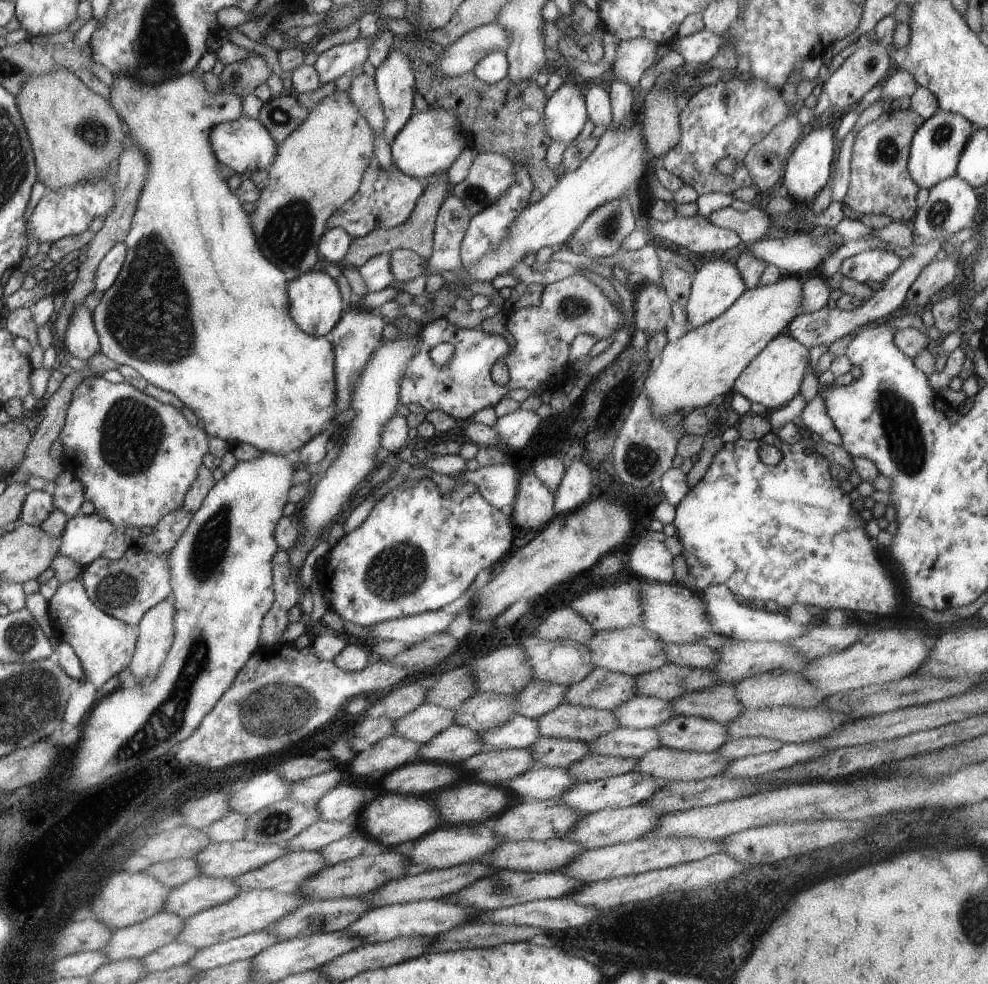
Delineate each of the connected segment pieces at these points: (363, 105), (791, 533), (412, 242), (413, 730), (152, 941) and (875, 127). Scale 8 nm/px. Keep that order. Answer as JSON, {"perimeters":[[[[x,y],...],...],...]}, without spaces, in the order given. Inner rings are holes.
{"perimeters":[[[[365,73],[360,74],[360,76],[353,76],[349,92],[352,102],[359,109],[360,114],[366,118],[368,124],[371,124],[372,130],[382,137],[386,116],[384,116],[382,102],[378,98],[373,78]]],[[[768,433],[760,440],[747,441],[744,439],[736,440],[731,443],[724,443],[722,449],[715,454],[714,460],[707,470],[705,476],[688,494],[675,506],[675,517],[671,522],[676,527],[676,536],[682,545],[682,556],[688,565],[687,585],[693,593],[701,593],[706,587],[711,585],[718,586],[724,584],[733,595],[740,597],[744,602],[750,604],[754,600],[760,602],[776,602],[781,611],[786,611],[792,604],[804,604],[804,606],[818,606],[820,609],[828,610],[830,608],[841,608],[848,612],[868,612],[874,616],[890,616],[894,612],[900,610],[902,606],[902,598],[900,598],[900,590],[898,590],[898,582],[892,576],[892,570],[886,566],[884,558],[880,556],[880,552],[876,550],[877,546],[872,544],[868,532],[864,527],[866,521],[858,516],[858,512],[852,506],[850,496],[842,490],[840,482],[832,476],[830,470],[831,462],[825,457],[817,453],[814,446],[814,438],[804,438],[794,444],[789,445],[776,433]],[[762,444],[772,444],[780,450],[782,459],[776,465],[766,465],[758,455],[758,448]]],[[[444,176],[440,177],[436,182],[428,184],[427,191],[420,196],[419,203],[416,204],[415,211],[412,212],[411,218],[399,227],[395,227],[389,230],[377,229],[375,232],[370,232],[367,236],[354,238],[350,244],[348,254],[344,258],[342,267],[354,267],[360,268],[362,264],[365,264],[373,258],[375,255],[383,253],[390,253],[397,249],[408,249],[412,252],[416,252],[418,256],[429,260],[433,252],[433,235],[435,230],[435,221],[442,205],[444,198],[450,191],[450,185],[448,180]]],[[[424,703],[393,722],[393,734],[407,741],[425,745],[439,732],[453,724],[455,710]]],[[[158,911],[138,924],[114,930],[101,951],[110,961],[140,960],[157,948],[174,942],[184,923],[186,920],[181,916]]],[[[912,110],[888,111],[866,124],[854,138],[850,164],[850,184],[843,204],[861,215],[884,215],[892,221],[911,222],[916,215],[919,186],[908,172],[908,154],[916,130],[924,124],[922,116]]]]}

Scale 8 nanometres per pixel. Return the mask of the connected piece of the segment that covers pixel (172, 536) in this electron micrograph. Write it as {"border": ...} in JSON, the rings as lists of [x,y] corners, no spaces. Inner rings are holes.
{"border":[[[186,506],[169,512],[151,530],[145,530],[122,558],[96,559],[84,568],[81,584],[100,610],[125,623],[137,625],[140,619],[161,600],[172,596],[171,552],[180,537],[187,532],[194,512]]]}

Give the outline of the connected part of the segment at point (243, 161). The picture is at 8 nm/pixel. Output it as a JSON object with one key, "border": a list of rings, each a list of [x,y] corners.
{"border":[[[243,115],[230,123],[216,124],[216,127],[213,127],[208,134],[208,138],[210,138],[216,160],[222,162],[231,172],[239,173],[245,177],[256,172],[256,170],[260,170],[260,168],[270,166],[275,160],[276,148],[278,148],[278,143],[268,132],[266,126],[257,119]]]}

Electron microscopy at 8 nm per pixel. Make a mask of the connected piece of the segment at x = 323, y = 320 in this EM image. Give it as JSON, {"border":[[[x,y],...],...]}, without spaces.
{"border":[[[319,267],[304,272],[304,275],[298,276],[288,284],[288,302],[295,323],[310,336],[325,336],[330,330],[334,330],[344,310],[337,282]]]}

